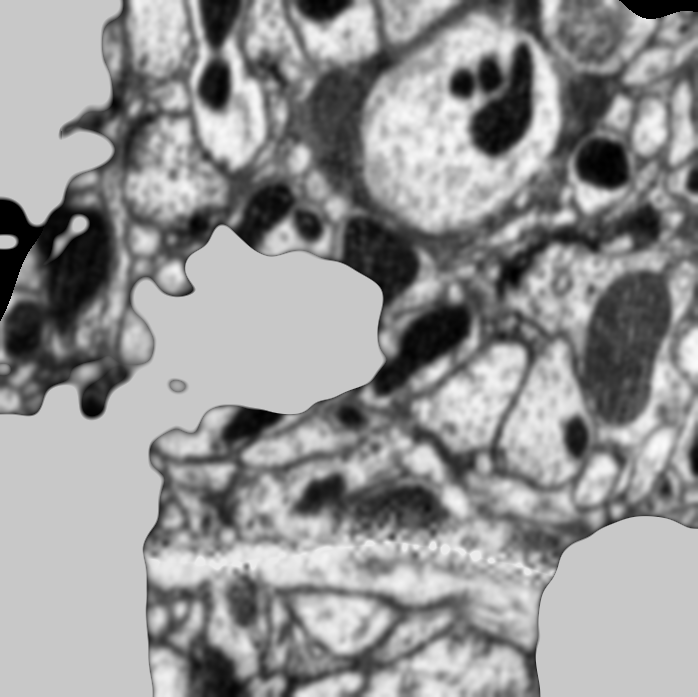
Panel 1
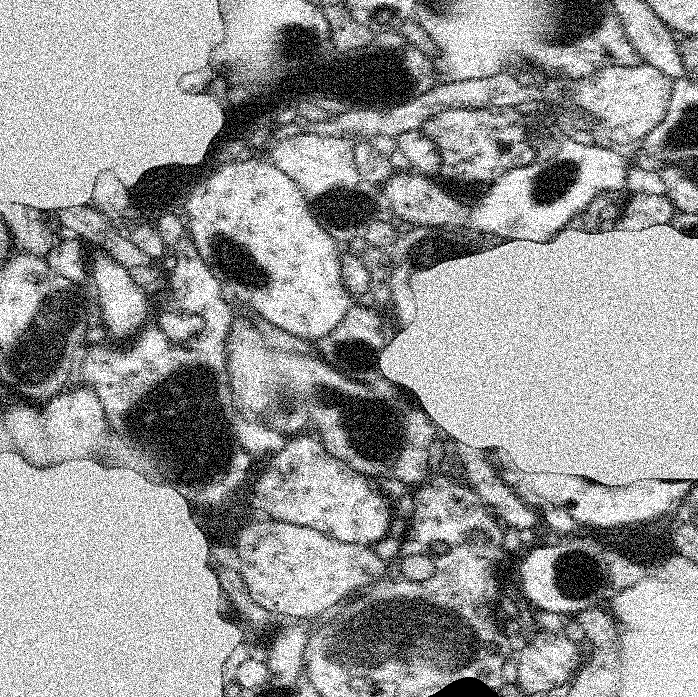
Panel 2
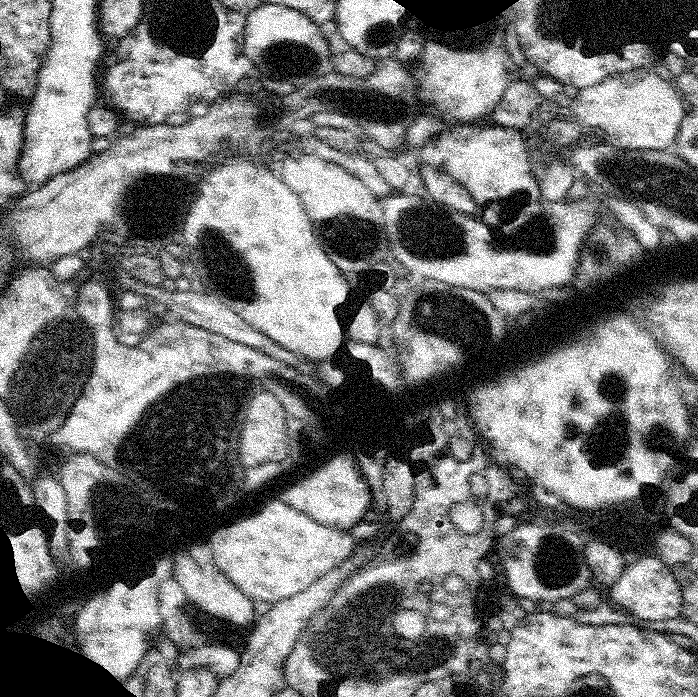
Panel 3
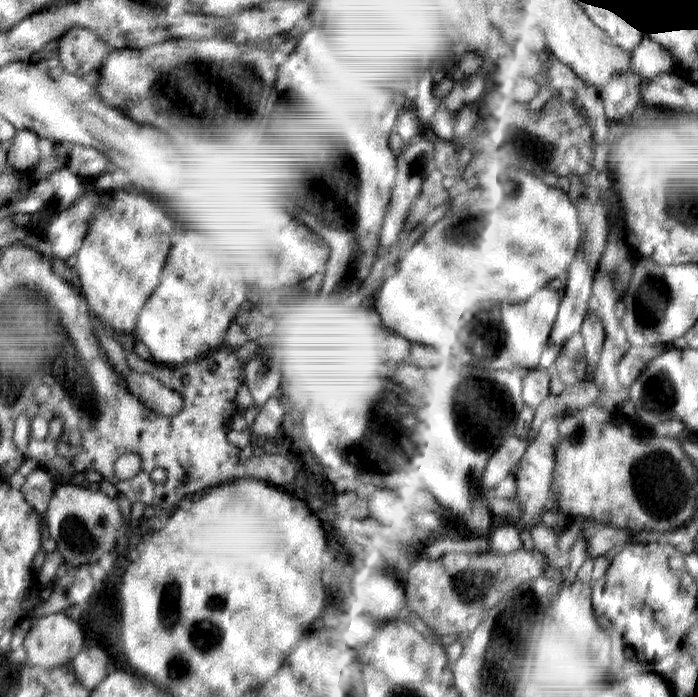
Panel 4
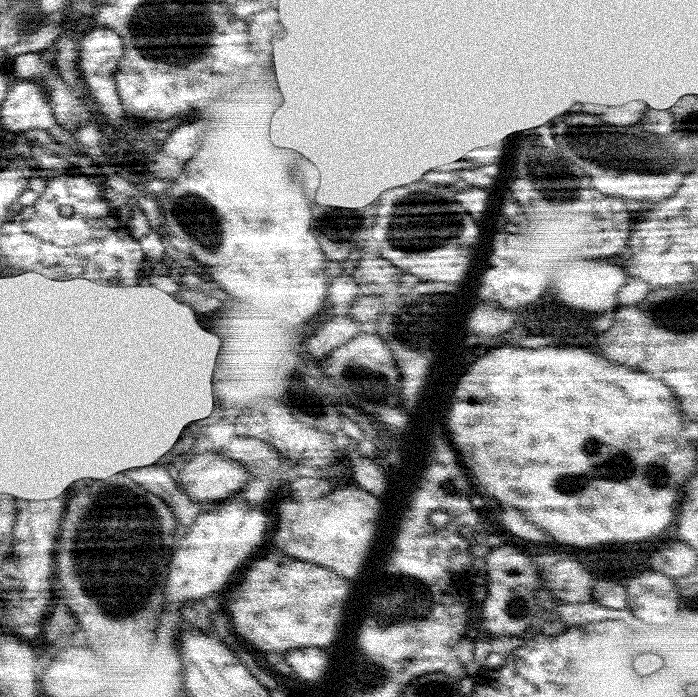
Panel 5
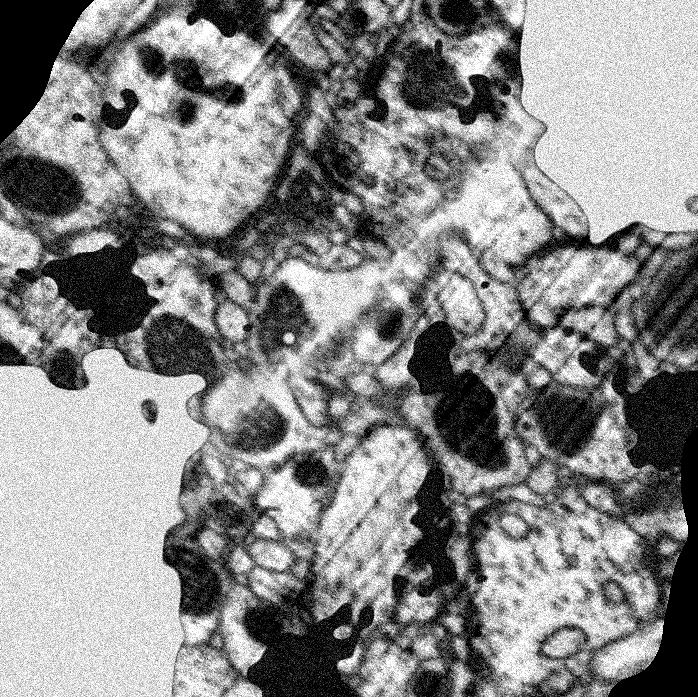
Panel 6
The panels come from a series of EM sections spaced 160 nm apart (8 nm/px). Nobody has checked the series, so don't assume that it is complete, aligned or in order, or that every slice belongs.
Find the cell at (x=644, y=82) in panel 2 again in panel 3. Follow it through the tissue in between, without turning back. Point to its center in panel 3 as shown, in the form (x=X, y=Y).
(x=638, y=109)

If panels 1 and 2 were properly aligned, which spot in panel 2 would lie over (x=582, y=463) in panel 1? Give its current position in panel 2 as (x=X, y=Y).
(x=289, y=610)

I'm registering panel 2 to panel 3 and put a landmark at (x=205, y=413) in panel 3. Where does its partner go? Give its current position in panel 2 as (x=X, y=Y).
(x=192, y=388)

